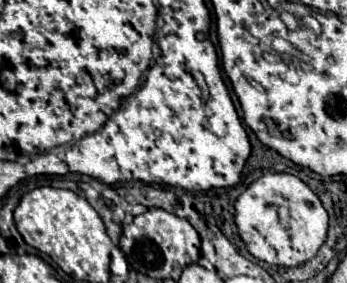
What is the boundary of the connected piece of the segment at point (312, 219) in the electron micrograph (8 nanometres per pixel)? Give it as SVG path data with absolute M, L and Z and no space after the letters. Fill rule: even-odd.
M264 174L254 180L234 202L234 222L238 234L248 248L248 252L268 264L276 266L302 266L316 256L318 248L326 240L328 232L328 212L324 210L320 198L292 174ZM278 208L288 210L288 224L282 226Z

